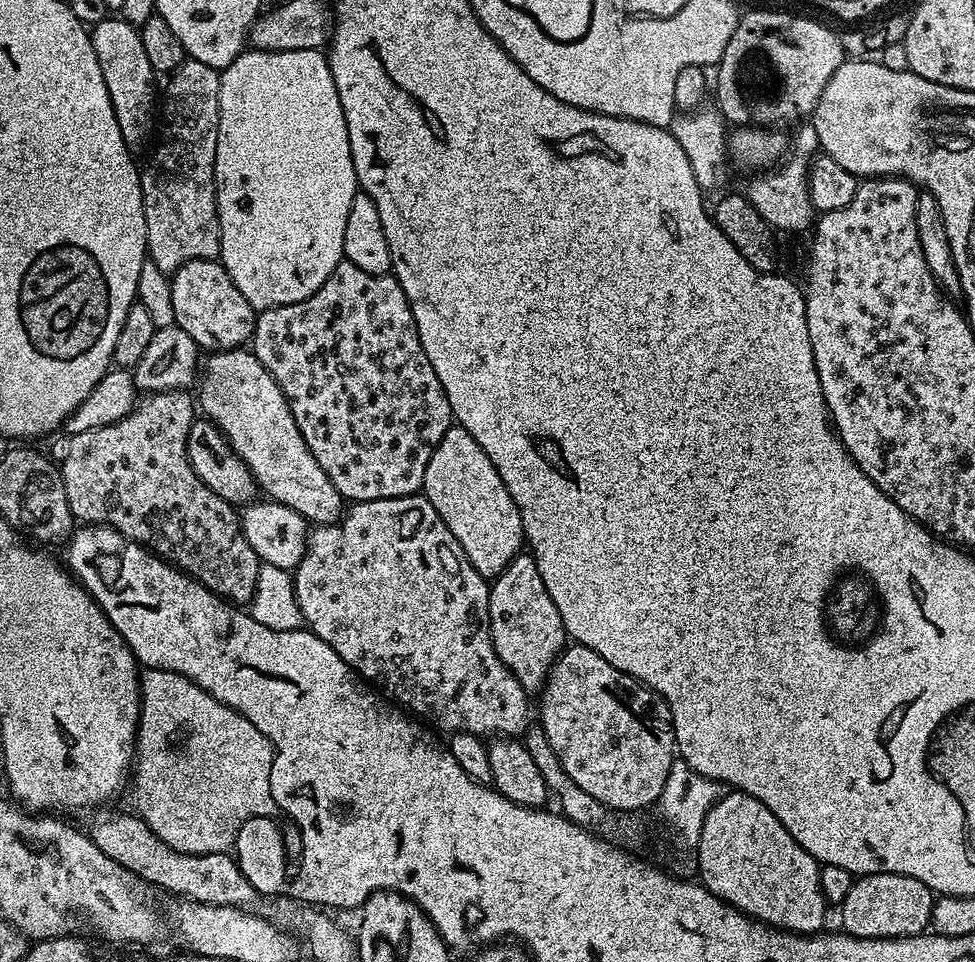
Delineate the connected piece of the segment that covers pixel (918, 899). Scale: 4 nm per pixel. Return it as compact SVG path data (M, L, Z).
M879 872L853 879L850 894L838 905L839 927L858 938L902 938L929 931L932 923L934 893L918 878L893 872Z

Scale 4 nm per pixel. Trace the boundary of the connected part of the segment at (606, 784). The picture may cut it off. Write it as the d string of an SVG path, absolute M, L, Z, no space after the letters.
M572 642L556 659L556 665L544 681L540 699L538 727L550 738L550 747L558 754L562 770L590 798L598 798L608 808L621 814L639 813L639 808L648 808L659 801L666 786L666 778L677 759L676 735L672 729L672 711L668 704L640 681L622 670L610 666L606 658L594 654L586 646Z

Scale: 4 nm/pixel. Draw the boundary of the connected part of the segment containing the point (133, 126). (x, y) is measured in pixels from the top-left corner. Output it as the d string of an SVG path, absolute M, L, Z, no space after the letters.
M105 18L91 29L92 45L94 54L98 54L98 66L102 66L102 78L106 78L106 90L110 94L110 102L114 106L114 114L122 130L122 138L128 148L139 150L154 136L152 111L155 108L157 111L158 108L158 74L150 66L150 58L146 58L139 27L123 18L112 19Z

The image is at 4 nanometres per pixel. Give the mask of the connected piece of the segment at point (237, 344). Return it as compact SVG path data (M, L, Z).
M219 259L215 260L191 260L186 262L178 269L171 273L172 297L174 298L174 318L176 319L175 327L186 330L190 338L200 345L204 350L227 350L229 348L243 348L252 339L252 332L256 329L257 309L242 298L242 290L234 286L230 274L226 274L224 265Z

